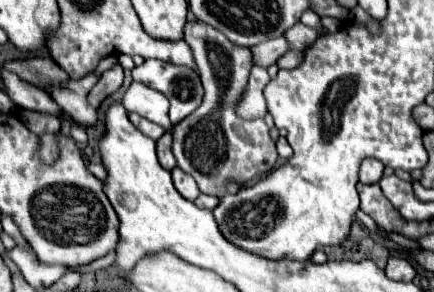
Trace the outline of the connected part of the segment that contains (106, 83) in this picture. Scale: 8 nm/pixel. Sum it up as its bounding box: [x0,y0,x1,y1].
[89,64,123,108]

